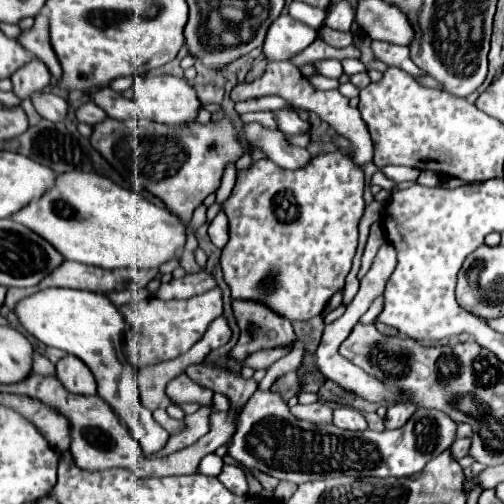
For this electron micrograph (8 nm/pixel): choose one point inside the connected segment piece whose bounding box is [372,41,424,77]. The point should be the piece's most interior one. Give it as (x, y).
(386, 52)

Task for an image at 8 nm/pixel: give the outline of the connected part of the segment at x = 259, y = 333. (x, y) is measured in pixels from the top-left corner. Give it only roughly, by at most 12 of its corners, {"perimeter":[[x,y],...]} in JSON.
{"perimeter":[[232,299],[240,327],[228,357],[296,341],[292,323],[264,303]]}

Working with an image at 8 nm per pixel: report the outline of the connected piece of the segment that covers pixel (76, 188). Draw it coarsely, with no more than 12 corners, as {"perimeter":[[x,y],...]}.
{"perimeter":[[58,175],[12,219],[66,259],[158,269],[186,225],[102,175]]}

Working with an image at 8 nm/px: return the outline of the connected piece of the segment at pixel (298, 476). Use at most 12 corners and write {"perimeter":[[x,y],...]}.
{"perimeter":[[256,391],[228,449],[302,485],[410,477],[456,439],[420,407],[400,429],[344,431]]}

